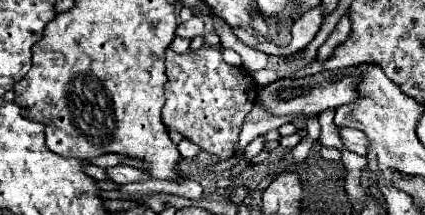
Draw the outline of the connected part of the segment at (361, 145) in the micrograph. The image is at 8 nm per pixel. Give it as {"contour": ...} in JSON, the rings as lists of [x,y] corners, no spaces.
{"contour":[[[343,127],[343,129],[339,129],[339,133],[341,133],[341,139],[349,151],[353,151],[357,155],[367,155],[369,143],[367,143],[367,137],[359,129],[349,129],[349,127],[345,129]]]}

